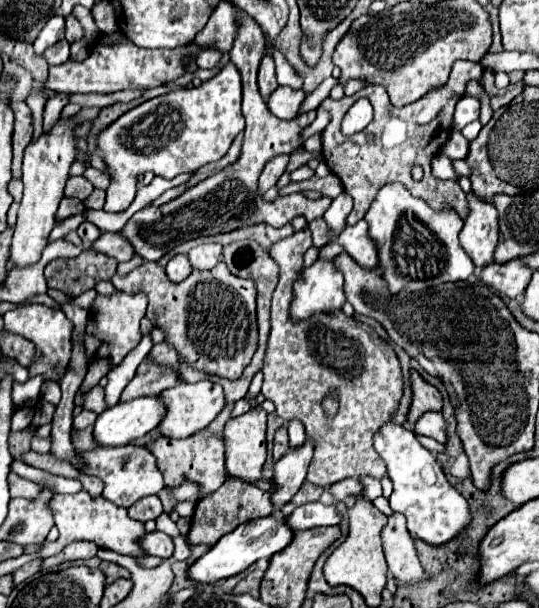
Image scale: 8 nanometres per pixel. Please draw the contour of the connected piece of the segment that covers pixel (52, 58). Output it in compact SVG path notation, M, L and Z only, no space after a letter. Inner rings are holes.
M60 40L58 44L46 48L44 58L48 64L64 64L70 58L70 44L66 40Z

